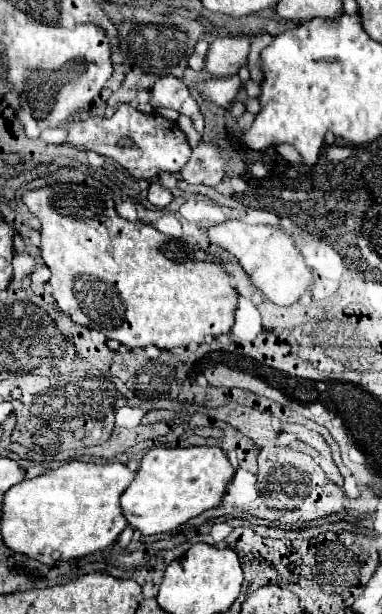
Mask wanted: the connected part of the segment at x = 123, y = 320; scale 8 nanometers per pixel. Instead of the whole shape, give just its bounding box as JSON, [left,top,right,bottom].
[21,184,237,350]

